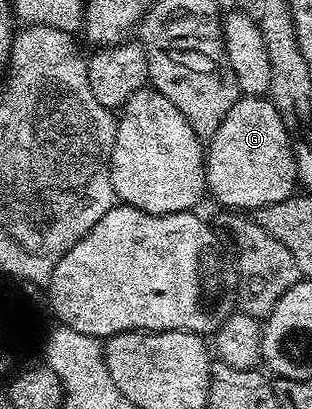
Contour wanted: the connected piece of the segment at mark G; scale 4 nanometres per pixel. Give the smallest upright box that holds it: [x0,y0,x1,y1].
[205,95,296,213]

